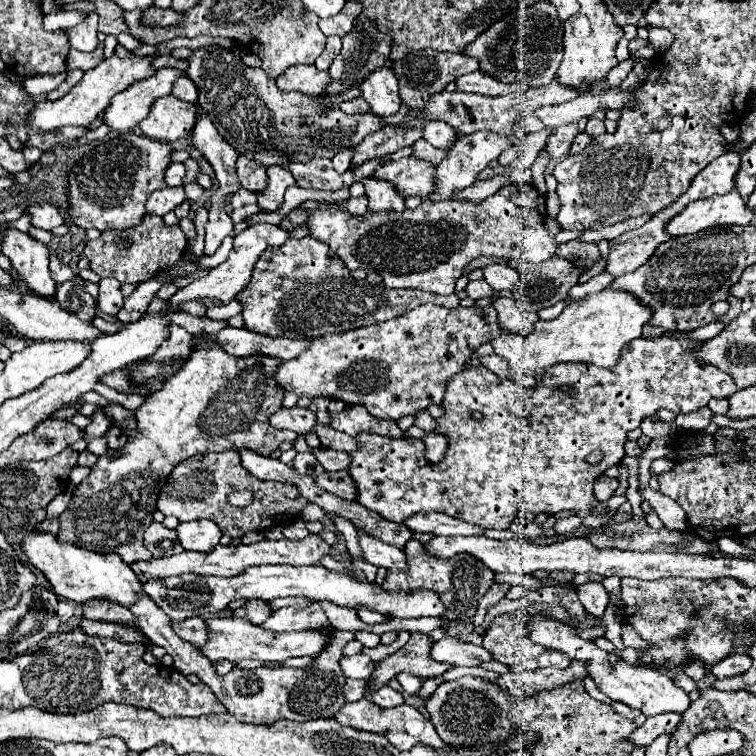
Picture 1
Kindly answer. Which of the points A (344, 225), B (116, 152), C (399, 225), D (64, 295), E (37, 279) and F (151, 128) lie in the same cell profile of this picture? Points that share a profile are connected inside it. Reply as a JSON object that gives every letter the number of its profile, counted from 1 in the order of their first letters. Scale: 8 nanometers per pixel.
{"A":1,"B":2,"C":1,"D":3,"E":4,"F":5}

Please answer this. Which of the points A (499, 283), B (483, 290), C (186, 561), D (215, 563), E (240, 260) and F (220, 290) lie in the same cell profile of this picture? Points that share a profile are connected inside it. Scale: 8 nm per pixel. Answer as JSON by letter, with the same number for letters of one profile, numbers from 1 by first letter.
{"A":1,"B":2,"C":3,"D":3,"E":4,"F":4}

